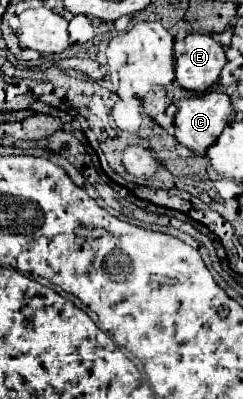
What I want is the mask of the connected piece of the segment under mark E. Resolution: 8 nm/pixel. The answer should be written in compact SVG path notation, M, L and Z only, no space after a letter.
M187 34L175 42L175 80L181 88L205 92L227 64L225 50L209 34Z

